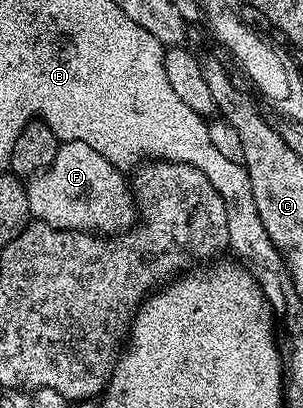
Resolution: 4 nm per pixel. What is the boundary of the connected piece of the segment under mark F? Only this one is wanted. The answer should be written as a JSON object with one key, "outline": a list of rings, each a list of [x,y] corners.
{"outline":[[[67,142],[64,148],[59,148],[56,160],[52,160],[47,170],[26,182],[26,191],[31,215],[57,230],[117,236],[136,222],[134,196],[127,175],[83,142]]]}

